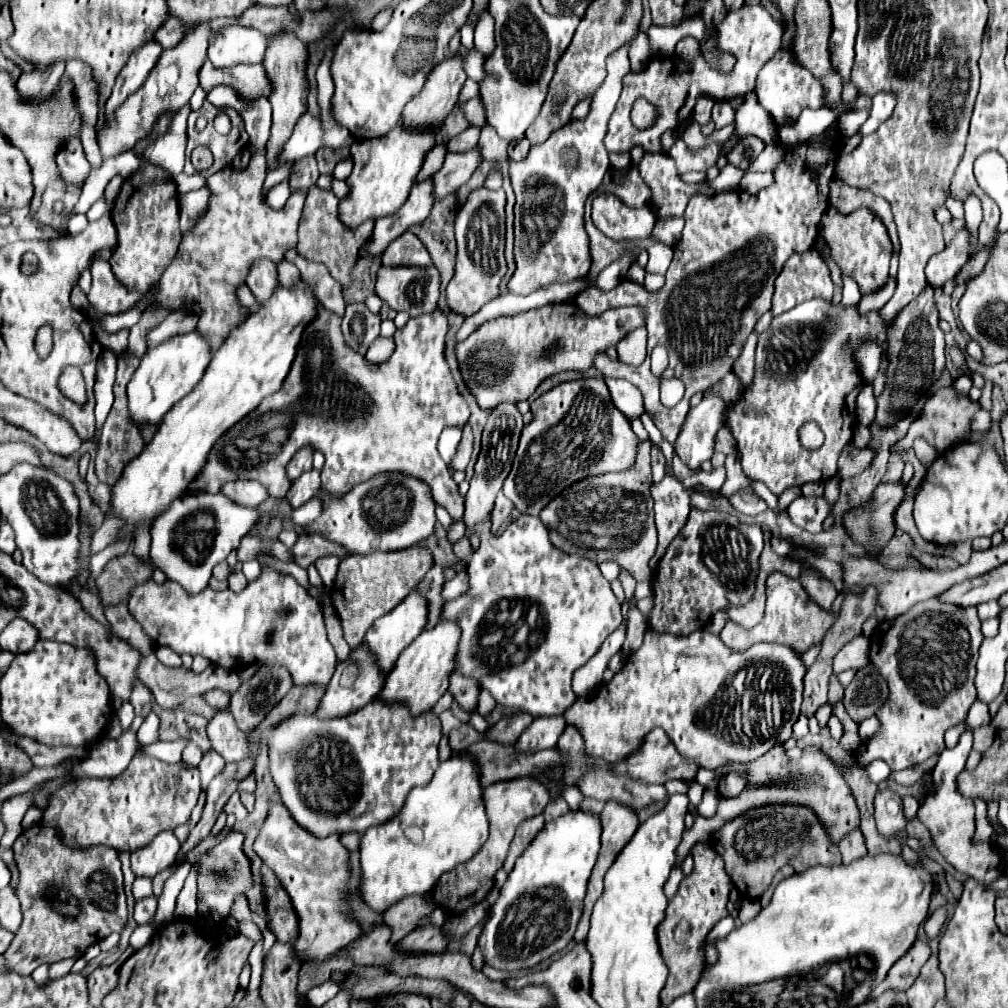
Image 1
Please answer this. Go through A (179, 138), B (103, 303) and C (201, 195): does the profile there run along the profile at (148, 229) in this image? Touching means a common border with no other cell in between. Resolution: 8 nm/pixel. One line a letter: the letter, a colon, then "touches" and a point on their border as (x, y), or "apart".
A: touches (152, 143)
B: touches (121, 281)
C: touches (180, 215)

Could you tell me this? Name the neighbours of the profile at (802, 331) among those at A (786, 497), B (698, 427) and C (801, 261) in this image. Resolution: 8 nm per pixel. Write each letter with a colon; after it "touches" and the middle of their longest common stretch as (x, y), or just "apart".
A: touches (788, 487)
B: touches (724, 414)
C: touches (802, 303)

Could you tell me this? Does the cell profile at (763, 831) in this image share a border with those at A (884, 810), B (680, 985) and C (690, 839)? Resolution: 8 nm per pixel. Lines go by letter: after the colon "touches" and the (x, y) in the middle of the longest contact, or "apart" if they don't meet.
A: apart
B: touches (724, 862)
C: touches (786, 804)

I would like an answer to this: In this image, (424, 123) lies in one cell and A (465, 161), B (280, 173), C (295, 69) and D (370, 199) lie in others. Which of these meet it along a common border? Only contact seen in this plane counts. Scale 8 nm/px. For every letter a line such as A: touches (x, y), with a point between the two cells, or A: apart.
A: apart
B: apart
C: apart
D: touches (415, 131)

